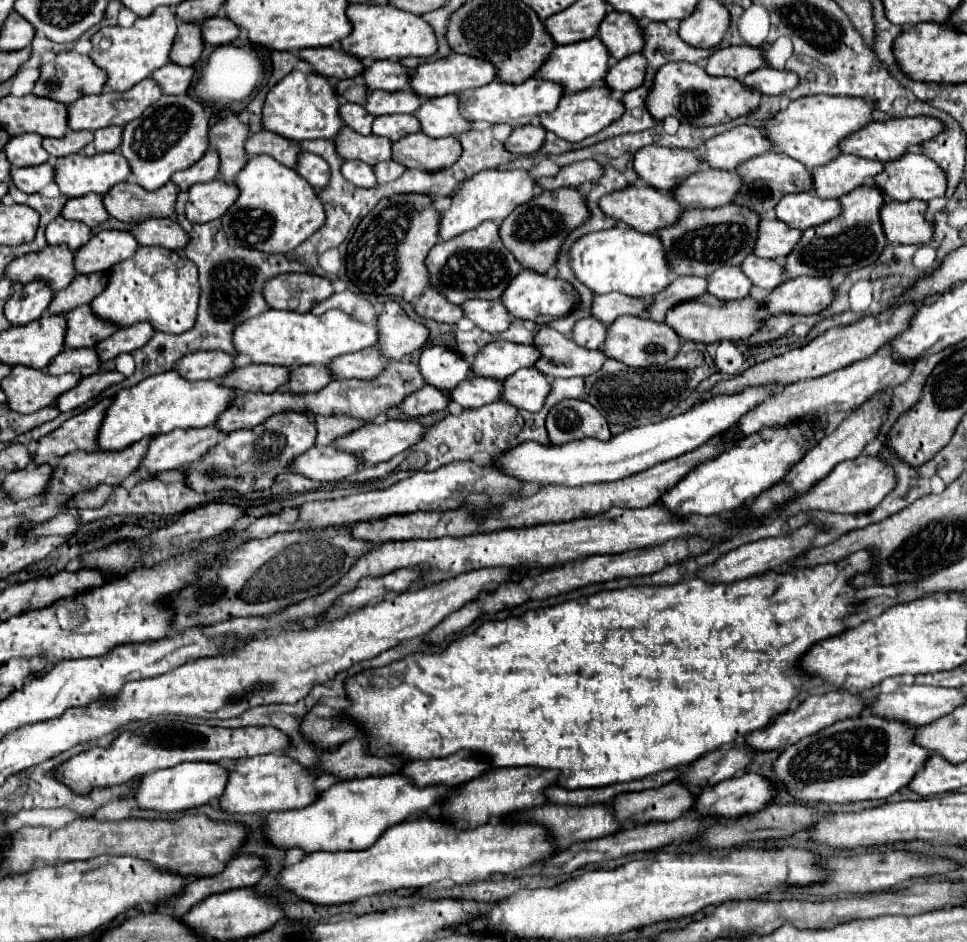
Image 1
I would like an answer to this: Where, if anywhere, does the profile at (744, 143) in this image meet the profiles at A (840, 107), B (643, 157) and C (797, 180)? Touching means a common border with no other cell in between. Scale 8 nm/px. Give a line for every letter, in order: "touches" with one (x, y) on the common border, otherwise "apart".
A: touches (768, 138)
B: touches (700, 158)
C: touches (751, 158)

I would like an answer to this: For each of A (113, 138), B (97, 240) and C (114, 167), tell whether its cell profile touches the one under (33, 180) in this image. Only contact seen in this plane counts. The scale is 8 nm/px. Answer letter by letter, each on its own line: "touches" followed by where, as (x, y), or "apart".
A: apart
B: apart
C: touches (53, 172)

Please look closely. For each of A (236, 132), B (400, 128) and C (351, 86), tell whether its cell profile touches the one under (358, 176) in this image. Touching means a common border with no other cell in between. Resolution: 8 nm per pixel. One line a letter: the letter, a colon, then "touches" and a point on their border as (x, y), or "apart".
A: apart
B: apart
C: apart

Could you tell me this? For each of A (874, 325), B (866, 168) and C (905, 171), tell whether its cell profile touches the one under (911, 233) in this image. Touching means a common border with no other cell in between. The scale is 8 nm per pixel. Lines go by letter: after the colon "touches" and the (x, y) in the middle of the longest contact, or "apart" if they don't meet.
A: apart
B: apart
C: touches (907, 200)

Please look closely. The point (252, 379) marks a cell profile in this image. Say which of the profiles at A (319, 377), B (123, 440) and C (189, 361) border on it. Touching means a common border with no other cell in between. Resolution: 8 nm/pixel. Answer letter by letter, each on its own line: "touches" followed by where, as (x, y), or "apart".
A: touches (287, 380)
B: touches (225, 386)
C: touches (226, 373)

